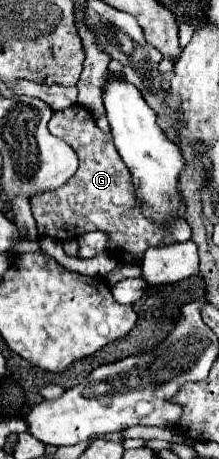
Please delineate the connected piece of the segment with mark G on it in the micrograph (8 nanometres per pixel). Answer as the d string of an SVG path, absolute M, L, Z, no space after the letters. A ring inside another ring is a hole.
M74 104L70 108L54 112L48 130L72 146L72 150L80 160L80 166L76 174L60 190L46 192L32 200L34 208L32 216L36 220L38 234L52 236L64 242L92 230L104 230L110 234L110 246L108 246L110 254L114 254L116 260L122 264L138 264L138 266L142 264L144 252L150 246L160 246L160 244L166 246L190 238L190 226L180 218L178 222L172 224L174 228L168 230L160 230L148 218L142 218L136 196L132 194L130 170L124 166L118 150L114 148L112 136L104 134L96 126L92 114L84 106Z

